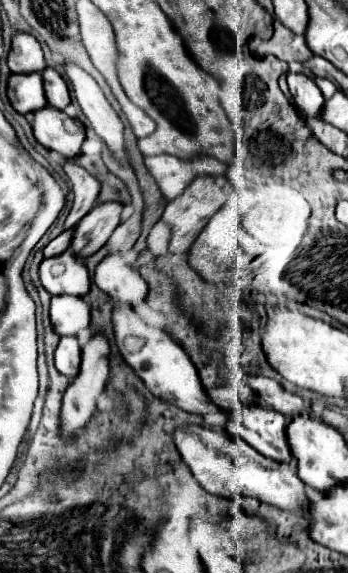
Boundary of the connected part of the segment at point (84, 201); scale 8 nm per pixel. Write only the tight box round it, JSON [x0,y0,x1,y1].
[63,162,99,228]

